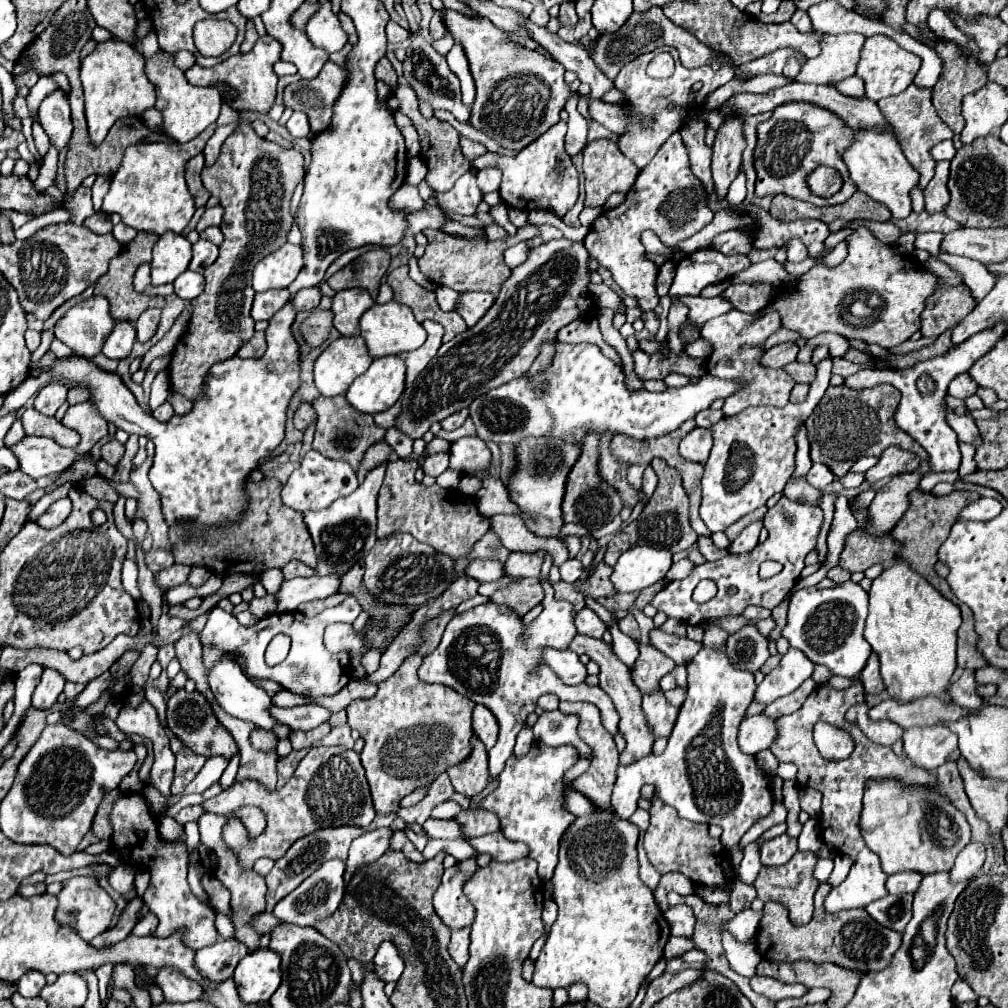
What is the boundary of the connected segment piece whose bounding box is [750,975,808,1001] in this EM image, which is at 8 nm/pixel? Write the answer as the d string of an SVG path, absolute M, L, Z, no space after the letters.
M754 975L754 977L750 979L750 987L752 987L756 993L762 993L762 995L766 995L766 997L772 999L772 1001L780 1001L780 999L784 999L784 997L804 997L804 995L808 993L808 987L804 987L804 985L800 983L778 983L778 981L772 979L772 977L758 977L758 975Z

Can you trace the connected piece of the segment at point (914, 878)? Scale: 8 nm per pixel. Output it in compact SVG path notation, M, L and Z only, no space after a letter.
M904 871L904 873L890 875L886 887L888 887L890 895L904 895L904 893L912 893L914 895L916 887L920 887L920 879L922 879L920 873Z

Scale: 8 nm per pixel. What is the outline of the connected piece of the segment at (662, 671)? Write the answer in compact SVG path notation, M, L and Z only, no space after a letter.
M640 645L638 647L640 657L636 659L636 663L630 667L630 675L634 685L642 691L642 693L652 693L658 685L658 681L670 673L676 665L669 657L664 657L658 649L654 649L652 645Z

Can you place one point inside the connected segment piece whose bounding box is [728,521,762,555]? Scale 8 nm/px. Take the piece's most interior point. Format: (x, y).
(747, 541)

